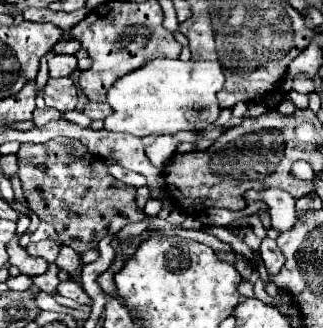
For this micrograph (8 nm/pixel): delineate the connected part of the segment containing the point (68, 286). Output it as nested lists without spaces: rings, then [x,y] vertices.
[[[71,278],[65,280],[65,282],[59,282],[57,294],[67,296],[67,298],[73,298],[73,300],[77,300],[79,304],[89,304],[89,302],[91,302],[91,298],[83,292],[83,288],[81,288],[75,280],[71,280]]]

